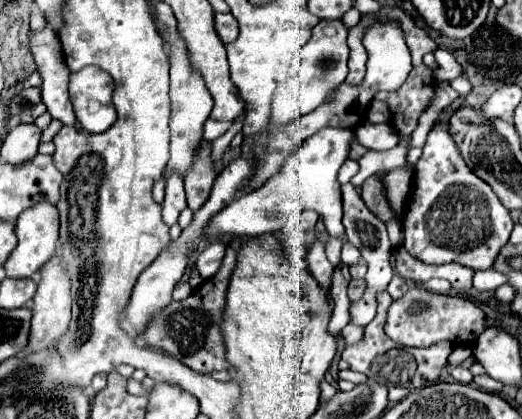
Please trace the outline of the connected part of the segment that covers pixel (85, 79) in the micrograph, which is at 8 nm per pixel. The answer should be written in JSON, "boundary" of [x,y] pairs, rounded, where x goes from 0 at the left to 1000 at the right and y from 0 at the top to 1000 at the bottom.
{"boundary":[[[167,155],[163,165],[132,179],[132,222],[136,246],[155,303],[170,317],[197,317],[224,289],[224,265],[213,241],[213,179],[190,160]]]}

